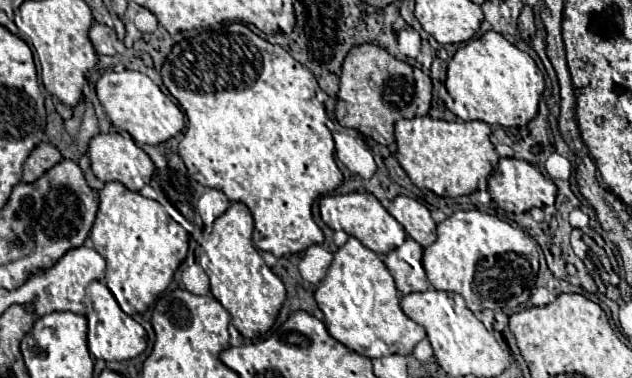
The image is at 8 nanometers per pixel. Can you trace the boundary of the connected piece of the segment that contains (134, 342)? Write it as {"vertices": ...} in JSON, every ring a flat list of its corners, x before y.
{"vertices":[[105,278,91,282,87,288,87,296,93,302,93,312,87,316,87,341,89,351,95,359,124,361,139,356,147,348,147,332,139,322,135,322,121,310,111,290,107,290]]}

